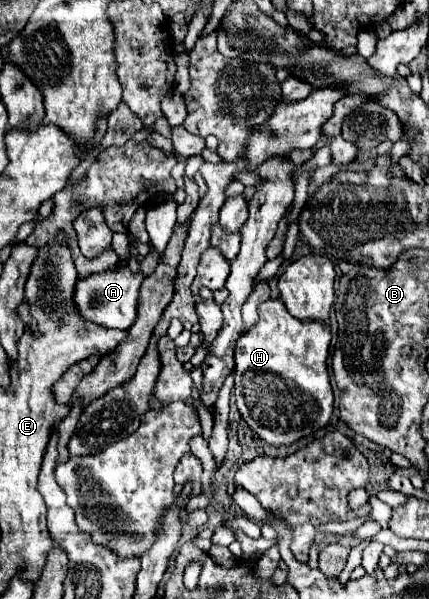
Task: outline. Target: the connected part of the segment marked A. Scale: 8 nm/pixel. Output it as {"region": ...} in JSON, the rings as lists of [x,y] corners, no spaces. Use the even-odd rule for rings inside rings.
{"region":[[[129,269],[121,271],[103,271],[89,275],[81,279],[75,287],[75,305],[79,313],[97,325],[103,327],[117,327],[117,329],[127,329],[135,321],[135,309],[137,309],[137,295],[139,295],[139,285],[143,281],[143,273],[131,273]]]}

